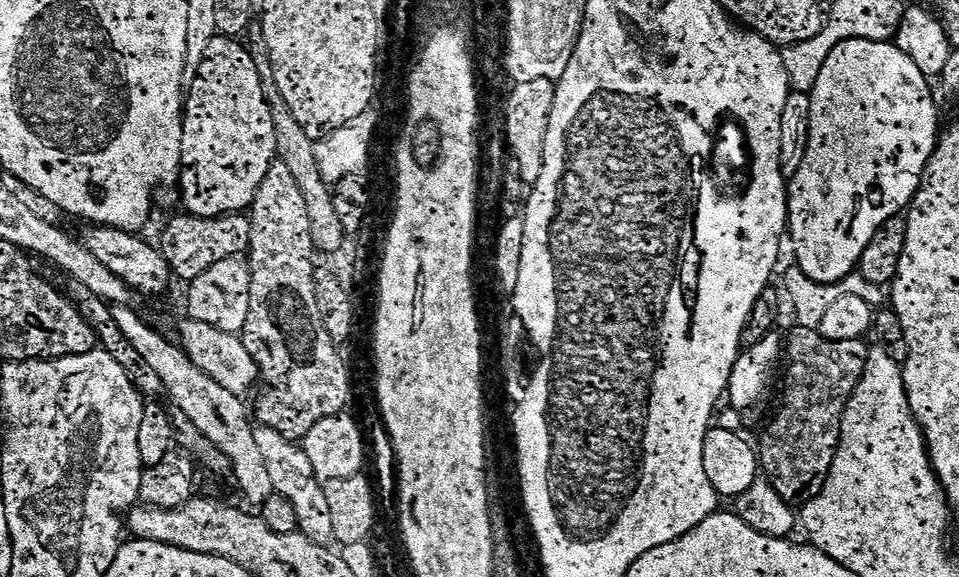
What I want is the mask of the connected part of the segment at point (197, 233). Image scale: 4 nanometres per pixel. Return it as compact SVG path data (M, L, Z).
M179 214L164 228L158 247L164 253L166 262L177 277L191 282L196 276L202 275L210 266L223 260L231 261L239 252L247 253L249 217L244 214L227 216L189 216Z

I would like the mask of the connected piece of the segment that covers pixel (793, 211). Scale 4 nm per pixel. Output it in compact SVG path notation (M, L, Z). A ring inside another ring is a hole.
M850 40L844 41L840 45L833 48L833 52L826 58L822 66L821 73L818 74L817 81L810 93L812 101L808 104L808 145L804 148L804 157L800 160L800 165L796 168L796 173L790 176L790 183L787 185L788 193L788 218L786 221L787 235L792 235L792 252L796 255L794 260L795 267L801 271L814 283L839 285L844 282L848 275L857 271L862 254L866 250L866 246L870 246L870 242L874 238L874 234L887 222L893 218L899 217L901 213L907 209L912 203L912 199L916 197L916 191L919 188L919 181L914 178L914 122L930 122L934 116L931 101L925 102L921 98L918 87L924 88L928 85L929 79L917 69L913 72L913 76L908 77L908 63L910 58L902 54L895 43L880 43L878 41L866 40ZM843 104L854 104L854 120L848 118L846 110L848 106Z

